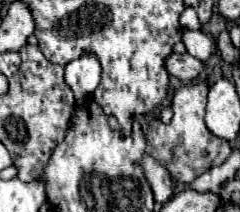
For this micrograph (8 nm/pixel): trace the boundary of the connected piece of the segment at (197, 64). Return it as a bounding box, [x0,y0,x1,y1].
[166,54,204,84]

